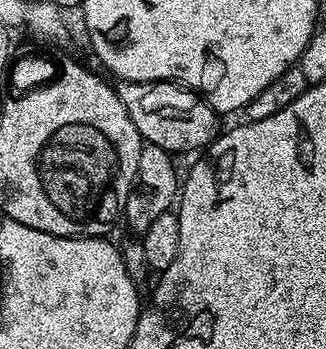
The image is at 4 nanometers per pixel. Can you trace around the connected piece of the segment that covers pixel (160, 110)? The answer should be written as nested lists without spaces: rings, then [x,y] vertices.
[[[120,81],[115,90],[118,99],[122,99],[122,107],[126,107],[130,119],[134,119],[141,138],[147,144],[162,147],[169,155],[203,151],[221,132],[221,118],[216,110],[211,109],[200,94],[175,81]]]

